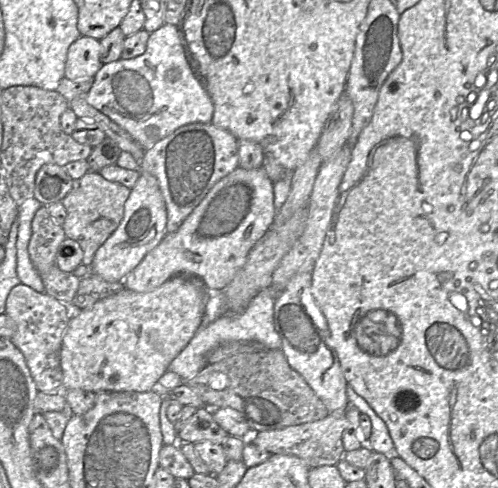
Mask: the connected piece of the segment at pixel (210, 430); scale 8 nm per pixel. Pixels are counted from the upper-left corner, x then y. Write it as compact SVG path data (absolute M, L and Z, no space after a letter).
M207 407L199 408L178 433L178 439L183 443L207 440L221 444L228 436L230 435L214 420L210 408Z

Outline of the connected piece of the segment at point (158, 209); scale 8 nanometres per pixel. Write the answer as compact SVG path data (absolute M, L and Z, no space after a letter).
M140 172L135 186L124 205L124 215L112 235L96 251L90 272L108 282L122 282L143 258L153 250L167 233L167 212L157 180L146 172Z

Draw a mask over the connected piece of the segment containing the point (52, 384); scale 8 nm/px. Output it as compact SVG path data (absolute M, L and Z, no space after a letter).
M21 283L10 290L6 299L5 314L15 324L15 333L10 339L23 354L39 392L63 390L60 348L69 323L67 305Z

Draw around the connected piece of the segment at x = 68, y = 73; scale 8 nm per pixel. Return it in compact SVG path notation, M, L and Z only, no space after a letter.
M81 35L69 49L65 64L65 77L72 81L91 78L102 67L100 41Z

